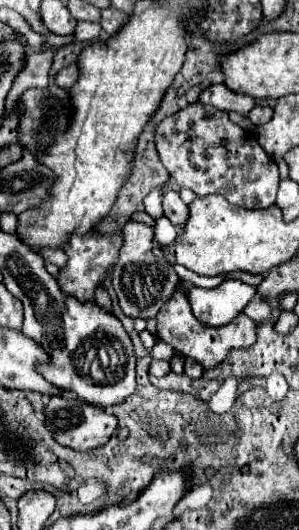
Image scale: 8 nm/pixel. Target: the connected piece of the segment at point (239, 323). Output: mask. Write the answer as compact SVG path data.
M185 291L175 293L169 299L169 303L165 303L165 307L161 307L161 311L157 313L157 337L169 343L177 355L191 357L205 369L213 369L219 363L223 363L223 359L235 349L249 349L251 345L255 345L257 341L255 327L257 327L255 321L249 319L245 313L239 313L231 323L221 325L221 327L201 325L191 313L191 307L185 299Z

